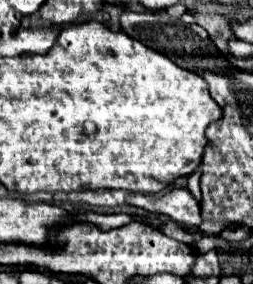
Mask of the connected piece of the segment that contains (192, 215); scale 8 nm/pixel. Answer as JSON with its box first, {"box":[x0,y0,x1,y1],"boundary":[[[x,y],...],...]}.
{"box":[126,188,202,228],"boundary":[[[172,188],[160,200],[148,200],[142,194],[132,194],[126,202],[144,208],[150,214],[166,214],[184,228],[196,228],[202,224],[200,206],[188,188]]]}

